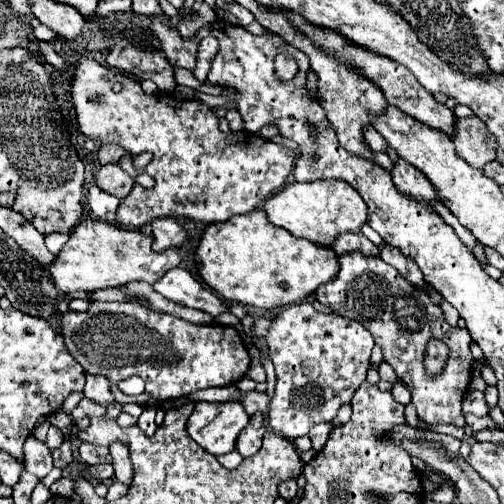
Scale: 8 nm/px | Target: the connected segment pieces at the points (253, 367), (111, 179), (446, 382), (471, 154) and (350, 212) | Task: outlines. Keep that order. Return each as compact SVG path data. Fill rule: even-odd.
M259 358L251 360L250 367L246 375L257 383L266 381L266 373Z
M119 163L103 165L99 169L97 177L95 177L95 183L103 191L107 191L107 193L111 193L111 195L115 195L119 199L125 199L129 195L131 187L133 187L133 179L119 167Z
M345 253L339 257L339 275L321 285L315 291L315 299L333 309L333 313L359 321L367 327L373 339L383 347L385 361L395 369L397 377L411 387L413 405L417 415L431 425L449 423L459 429L465 427L461 415L461 403L469 391L471 383L471 335L467 329L453 327L445 321L439 305L423 289L415 289L405 277L399 277L391 265L379 257L363 257L363 253ZM429 339L441 339L449 345L451 355L445 371L437 379L429 379L423 367L423 353Z
M479 117L457 119L457 127L451 139L455 143L457 155L477 169L481 169L485 163L495 159L497 141L485 129L485 123Z
M313 181L289 183L263 205L269 221L287 229L295 237L305 237L313 243L329 247L331 241L347 231L357 233L367 221L367 205L361 195L345 181Z

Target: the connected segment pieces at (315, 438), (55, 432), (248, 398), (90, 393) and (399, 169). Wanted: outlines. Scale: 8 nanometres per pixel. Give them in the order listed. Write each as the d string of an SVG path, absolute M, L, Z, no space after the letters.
M319 423L319 425L315 425L315 427L311 429L309 439L313 441L313 449L315 449L315 451L321 451L321 449L323 449L323 445L325 445L331 429L333 429L331 423Z
M51 425L47 434L47 444L49 448L56 449L63 443L63 434L59 428Z
M255 389L253 391L243 391L241 393L241 405L243 405L243 409L249 415L253 415L257 411L267 413L267 409L269 409L269 395L267 393L259 393Z
M87 375L87 383L85 383L85 389L83 389L83 395L103 407L115 403L113 395L111 395L111 389L109 389L109 381L107 377L93 377L93 375Z
M403 159L395 161L393 169L391 169L391 175L393 175L393 183L397 185L397 189L401 193L407 193L407 195L411 195L411 197L415 197L417 201L423 201L423 203L429 203L429 201L437 199L437 193L435 193L433 185L411 163L407 163Z

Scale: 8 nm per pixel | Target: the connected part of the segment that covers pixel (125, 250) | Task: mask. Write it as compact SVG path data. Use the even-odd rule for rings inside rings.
M81 221L73 231L71 239L63 245L59 255L51 265L47 265L47 273L53 283L63 293L73 293L79 289L99 291L109 287L127 285L131 281L147 281L155 283L169 269L179 267L181 255L179 249L167 249L163 253L153 251L153 237L141 233L139 229L121 229L107 221Z

